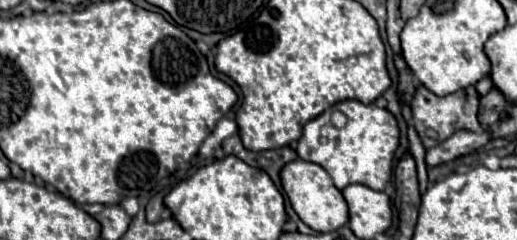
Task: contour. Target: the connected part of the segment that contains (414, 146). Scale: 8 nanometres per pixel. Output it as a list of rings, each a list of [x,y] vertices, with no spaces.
[[[408,125],[407,135],[410,142],[410,152],[413,154],[413,158],[415,158],[416,161],[419,190],[422,195],[426,192],[429,186],[427,166],[425,164],[426,149],[413,126]]]

